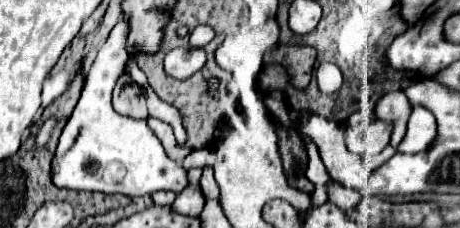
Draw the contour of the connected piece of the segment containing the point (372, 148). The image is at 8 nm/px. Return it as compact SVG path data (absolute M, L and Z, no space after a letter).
M373 121L363 129L347 129L345 145L347 151L359 155L379 155L391 135L391 125L385 121Z

